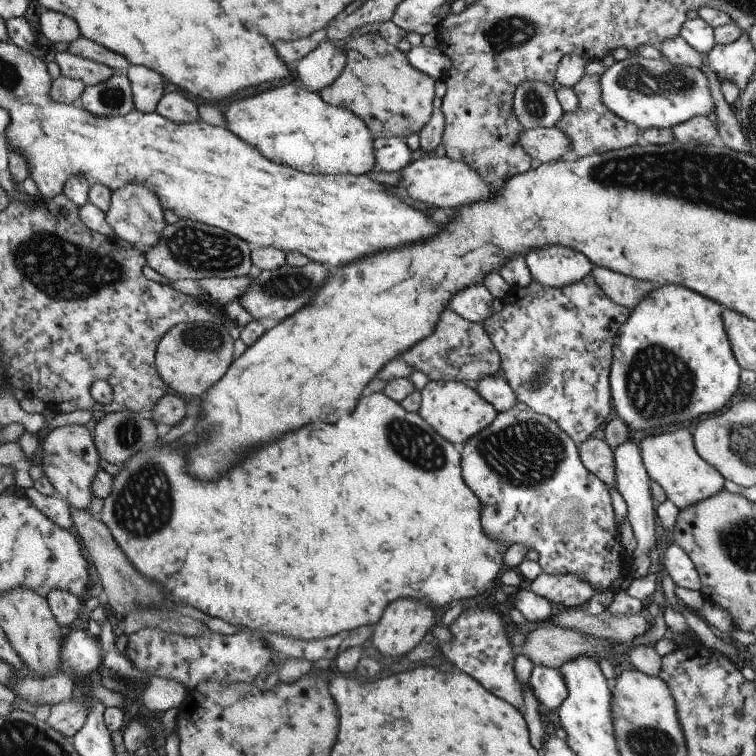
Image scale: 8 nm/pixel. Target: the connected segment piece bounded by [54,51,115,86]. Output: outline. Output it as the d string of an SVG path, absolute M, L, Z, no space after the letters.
M70 51L57 52L54 60L58 63L62 75L83 80L86 86L106 82L115 75L112 67Z

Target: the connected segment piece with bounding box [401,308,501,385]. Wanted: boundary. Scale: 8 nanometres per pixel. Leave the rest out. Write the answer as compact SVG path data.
M446 308L436 330L417 342L401 357L414 370L424 372L430 381L463 381L475 385L479 378L500 373L501 358L481 323L475 323Z

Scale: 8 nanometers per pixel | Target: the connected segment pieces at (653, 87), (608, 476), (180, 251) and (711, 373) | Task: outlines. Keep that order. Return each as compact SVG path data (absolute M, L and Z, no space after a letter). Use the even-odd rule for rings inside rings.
M642 56L624 58L618 60L602 74L599 78L601 86L601 99L608 110L626 122L636 125L640 131L648 128L671 129L673 126L686 122L694 116L710 116L716 108L714 98L709 88L709 82L698 68L692 66L680 66L672 64L664 56L660 59L649 59Z
M588 437L584 442L578 445L579 457L582 464L592 473L595 474L602 482L605 482L608 488L617 488L615 475L615 458L613 450L606 444L605 440L600 438Z
M178 219L173 225L167 225L163 230L156 246L144 248L147 257L147 265L164 276L168 280L186 280L192 278L198 279L217 277L221 279L231 279L250 276L248 272L252 270L252 262L250 262L250 247L244 239L240 240L239 236L231 232L222 230L218 227L211 227L204 223L191 221L188 219Z
M662 285L654 288L650 295L644 297L634 310L631 311L628 320L620 325L618 334L615 338L615 345L613 346L613 361L609 370L609 385L614 400L614 410L616 414L629 426L629 428L636 428L636 430L656 430L660 426L670 426L670 424L680 424L686 420L694 420L698 416L704 414L712 414L722 410L726 404L730 402L730 398L736 394L738 384L740 384L741 369L738 362L734 358L728 336L724 330L722 314L726 308L708 299L682 285Z

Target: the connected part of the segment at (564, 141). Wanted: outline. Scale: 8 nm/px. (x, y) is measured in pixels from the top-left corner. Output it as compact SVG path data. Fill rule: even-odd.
M558 127L524 129L520 145L538 162L549 163L572 156L570 137Z

